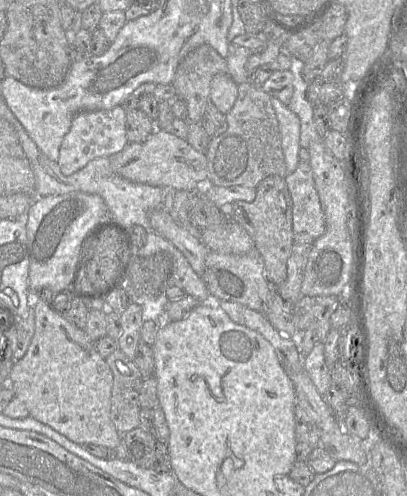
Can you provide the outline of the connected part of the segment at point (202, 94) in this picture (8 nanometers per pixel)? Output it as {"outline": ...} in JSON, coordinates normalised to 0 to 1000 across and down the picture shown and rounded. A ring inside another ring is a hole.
{"outline":[[[511,89],[464,105],[437,131],[423,169],[459,212],[464,246],[491,248],[516,198],[518,165],[538,149],[558,149],[555,117]]]}

